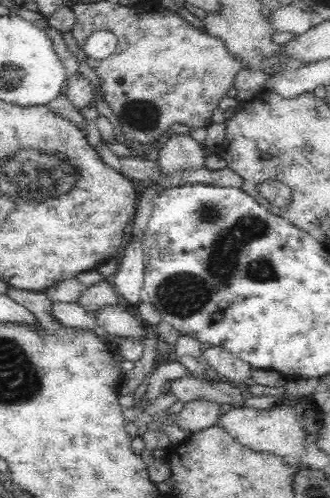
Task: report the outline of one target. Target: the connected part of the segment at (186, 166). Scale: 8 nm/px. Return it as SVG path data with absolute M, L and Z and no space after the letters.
M170 136L165 139L155 163L168 177L174 172L194 171L205 167L204 148L190 136Z

